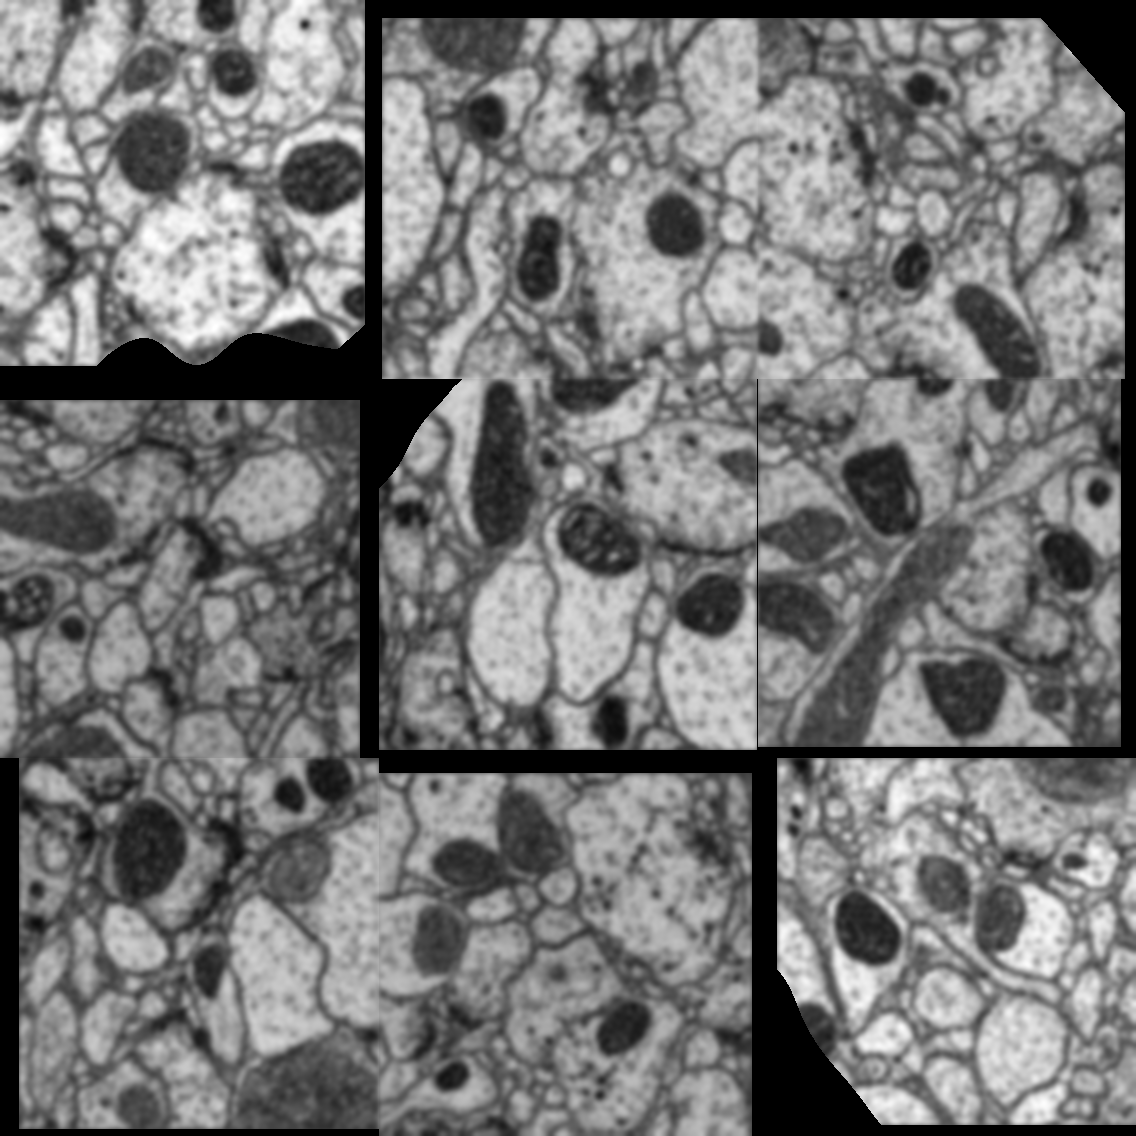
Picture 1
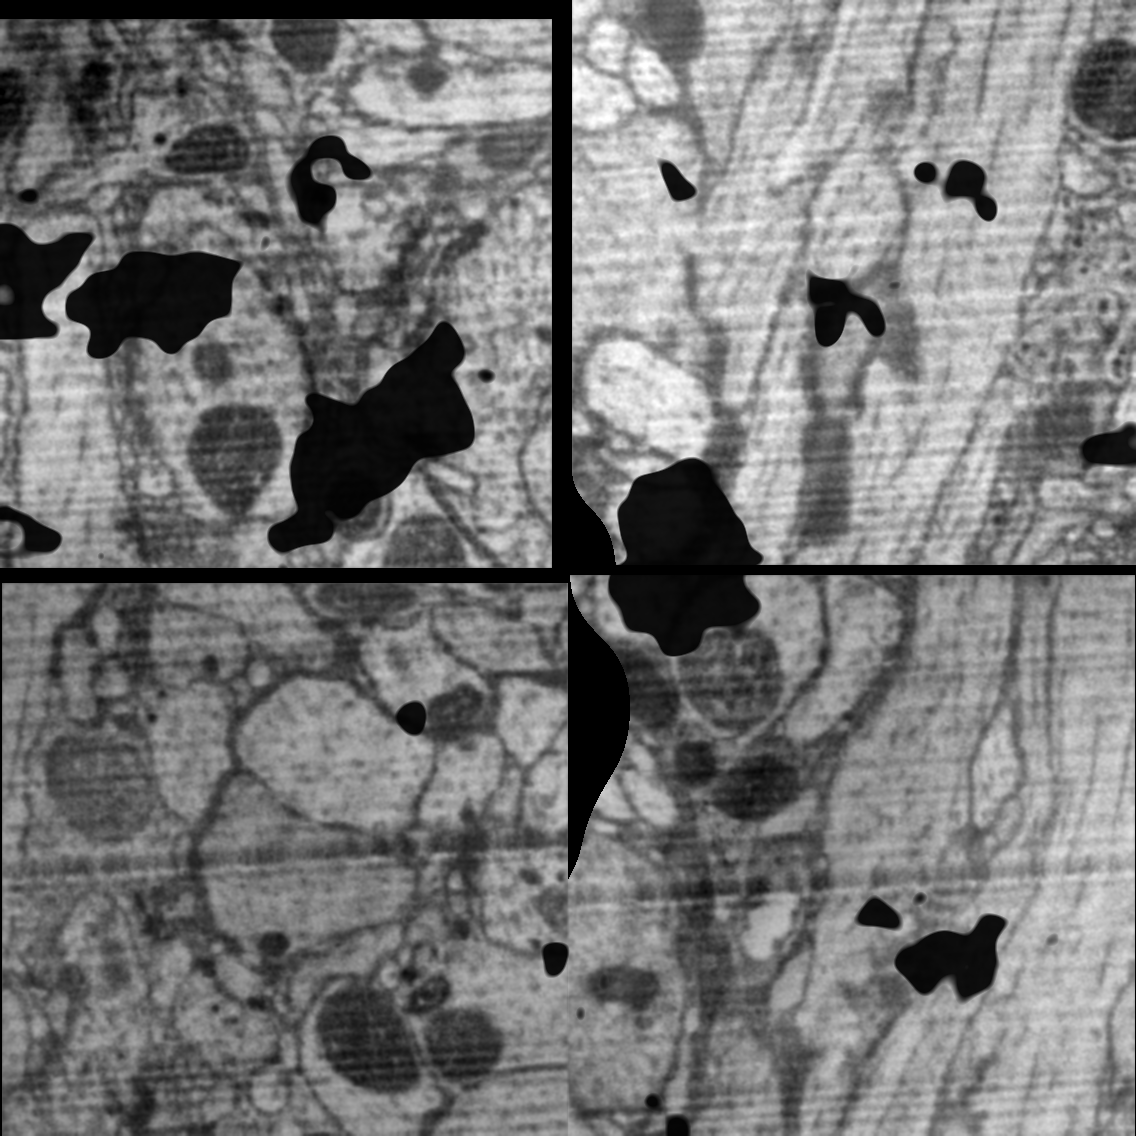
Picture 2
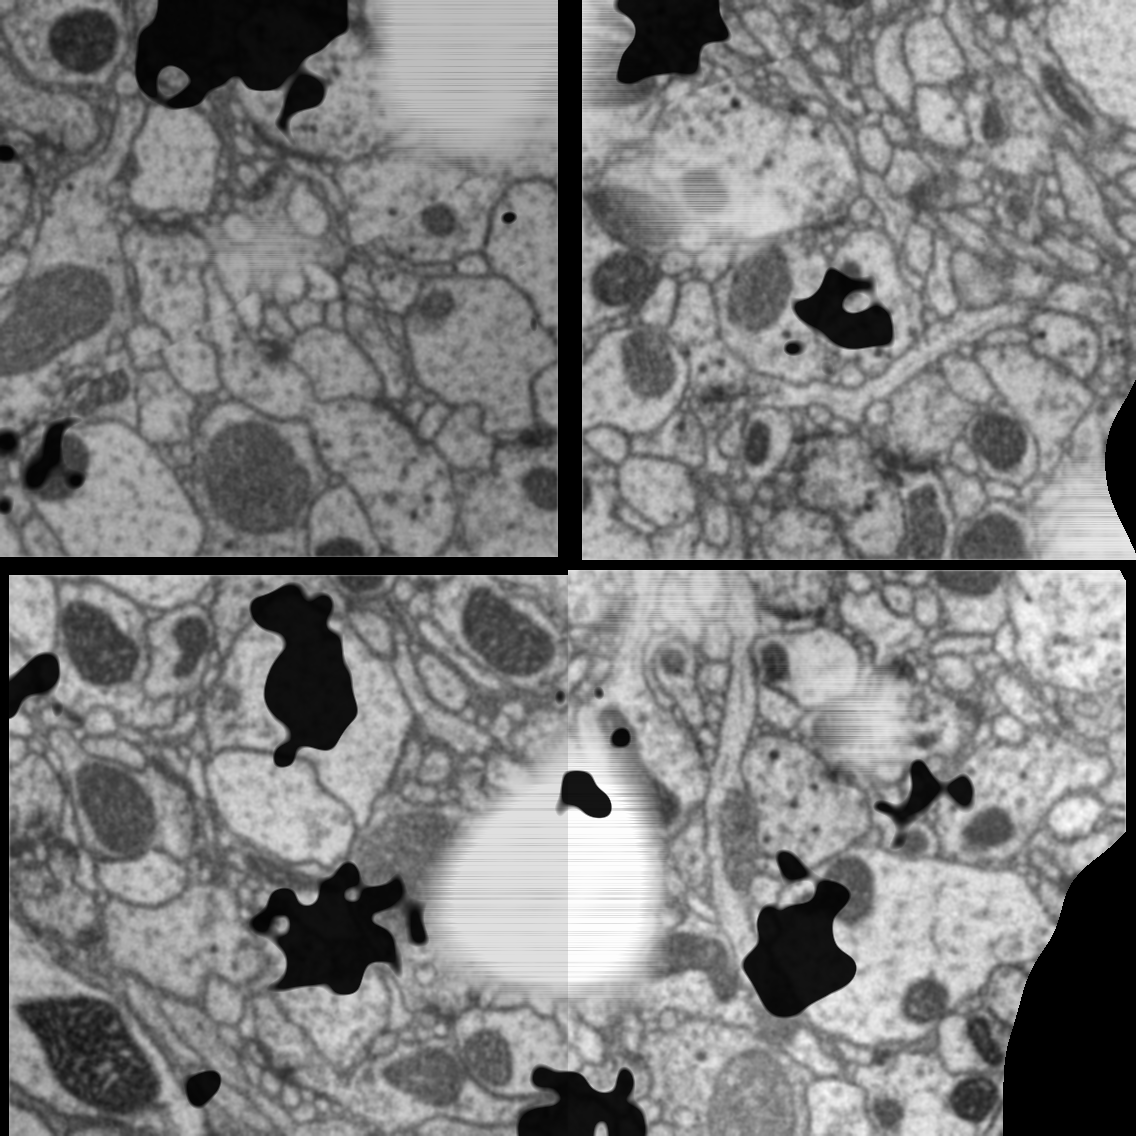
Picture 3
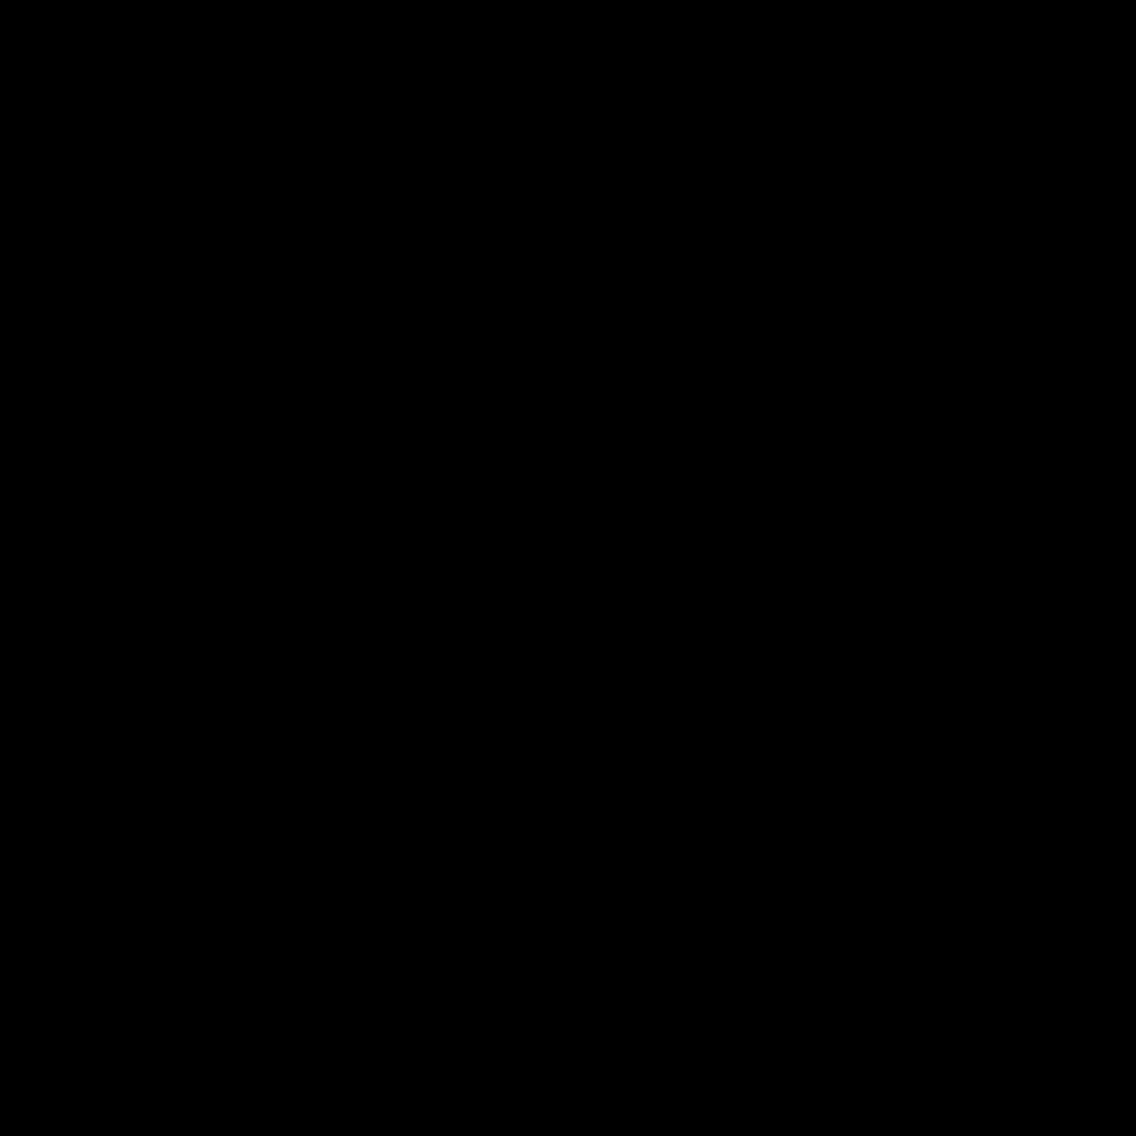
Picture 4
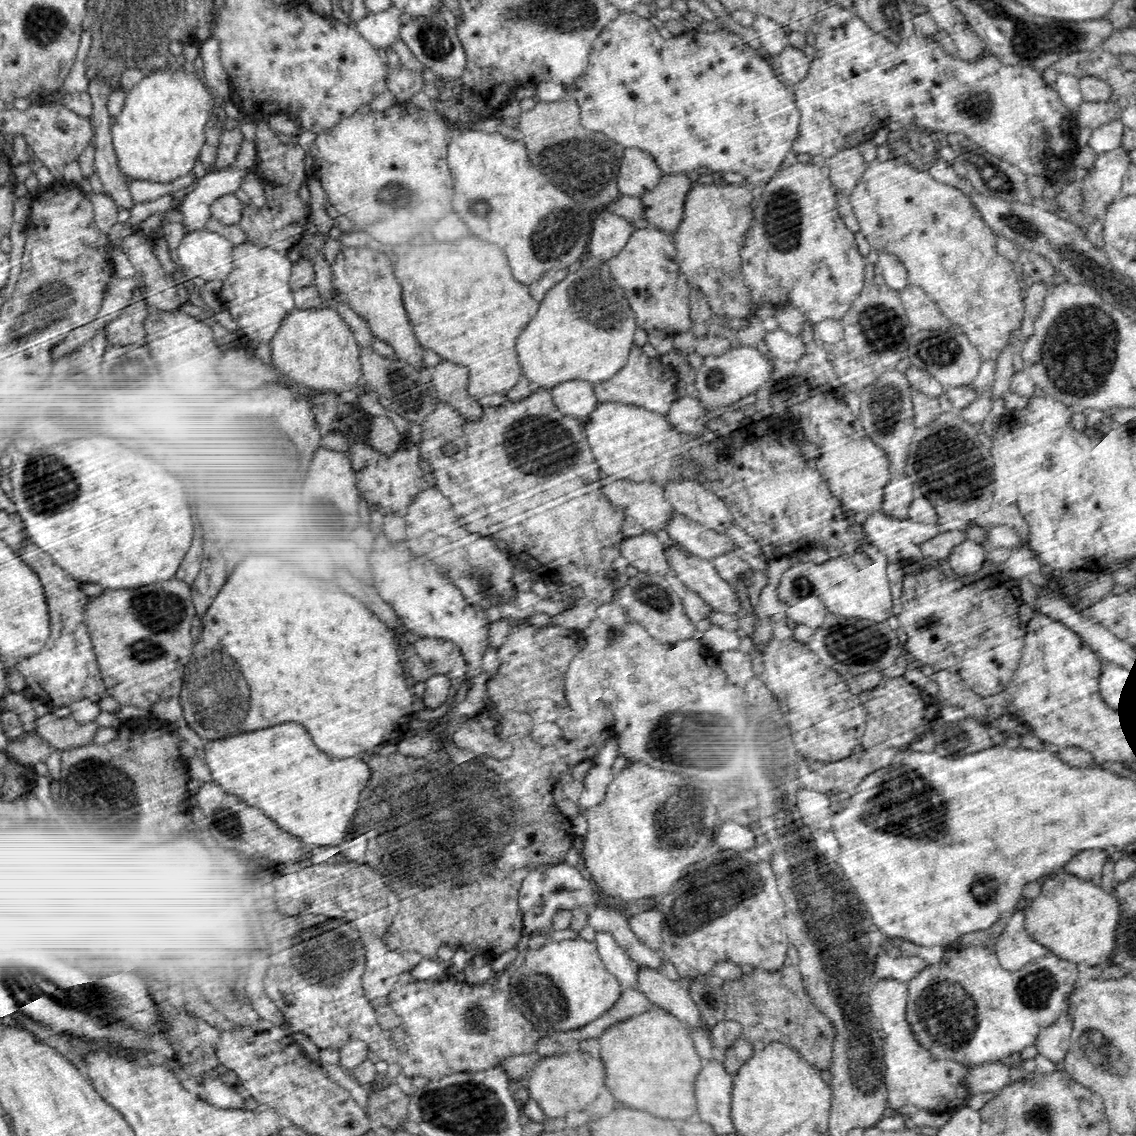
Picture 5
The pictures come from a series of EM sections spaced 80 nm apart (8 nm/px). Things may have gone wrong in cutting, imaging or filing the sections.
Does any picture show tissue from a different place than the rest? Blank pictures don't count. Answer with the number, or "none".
2

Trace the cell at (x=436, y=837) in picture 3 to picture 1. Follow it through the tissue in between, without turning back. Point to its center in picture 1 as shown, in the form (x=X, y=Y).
(x=1032, y=803)

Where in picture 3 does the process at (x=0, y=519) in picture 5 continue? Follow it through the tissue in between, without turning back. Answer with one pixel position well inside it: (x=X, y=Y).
(x=40, y=542)

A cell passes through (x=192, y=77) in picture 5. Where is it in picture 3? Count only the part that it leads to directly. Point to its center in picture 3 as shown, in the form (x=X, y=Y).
(x=177, y=153)

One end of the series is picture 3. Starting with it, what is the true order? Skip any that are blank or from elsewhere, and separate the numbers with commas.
3, 1, 5

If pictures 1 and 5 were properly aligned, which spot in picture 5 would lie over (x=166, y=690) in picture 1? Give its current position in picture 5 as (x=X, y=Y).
(x=232, y=342)

